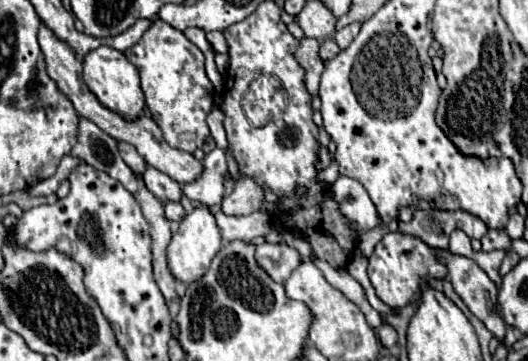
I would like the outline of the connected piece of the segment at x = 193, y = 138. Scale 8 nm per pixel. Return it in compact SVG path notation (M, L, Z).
M153 20L141 40L125 50L125 56L139 70L145 104L151 118L161 128L165 142L185 152L201 148L209 136L205 118L213 108L213 84L205 74L203 52L189 42L181 30L175 30L163 20Z

